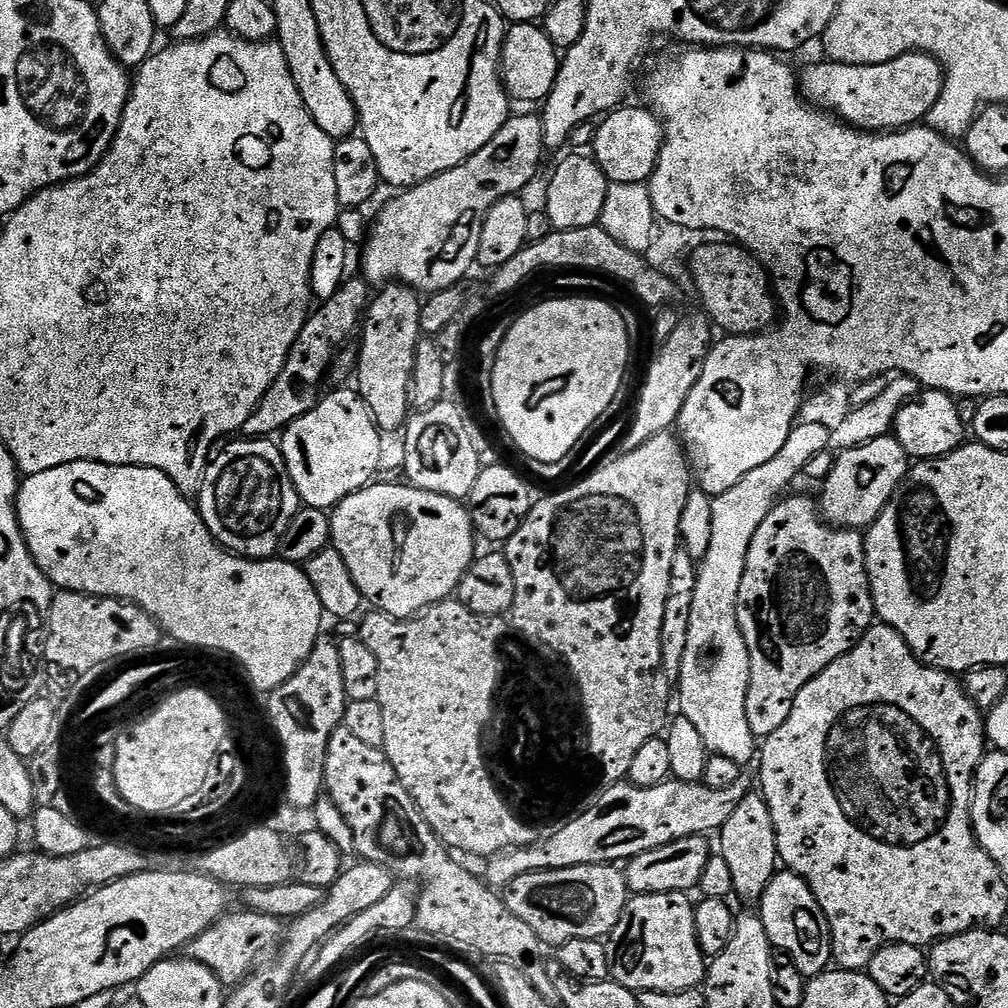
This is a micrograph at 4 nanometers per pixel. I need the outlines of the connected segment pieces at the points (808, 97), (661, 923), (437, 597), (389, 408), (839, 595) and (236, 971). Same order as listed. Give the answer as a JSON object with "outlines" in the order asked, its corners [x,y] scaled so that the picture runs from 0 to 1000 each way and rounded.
{"outlines":[[[[900,52],[878,63],[816,63],[793,76],[799,100],[858,131],[876,133],[912,124],[937,85],[937,66],[918,52]]],[[[640,885],[628,888],[624,892],[621,903],[613,915],[613,919],[609,919],[607,928],[602,930],[601,933],[603,938],[603,953],[605,954],[605,968],[610,975],[632,986],[637,984],[685,984],[693,981],[697,977],[700,971],[700,949],[698,943],[692,938],[692,927],[688,919],[688,907],[690,903],[688,894],[685,895],[683,892],[684,890],[677,885]]],[[[404,478],[396,480],[368,479],[364,484],[344,492],[327,508],[329,514],[328,543],[339,550],[348,571],[362,596],[372,606],[395,615],[417,610],[422,603],[438,599],[455,584],[462,565],[473,551],[474,533],[468,523],[468,512],[457,497],[411,484]]],[[[396,280],[378,285],[374,290],[377,291],[368,295],[359,317],[351,378],[353,377],[352,384],[363,399],[378,430],[396,430],[407,416],[413,345],[419,336],[419,298],[412,286],[406,286],[405,283]]],[[[782,490],[770,499],[760,510],[760,518],[752,522],[748,534],[744,538],[744,546],[740,550],[740,562],[736,569],[736,581],[732,581],[732,593],[730,594],[730,612],[732,621],[736,625],[736,633],[742,642],[744,653],[744,673],[742,674],[742,691],[740,692],[740,712],[744,716],[744,724],[751,732],[757,732],[768,728],[780,712],[784,712],[784,704],[788,700],[788,692],[800,677],[804,677],[819,661],[823,661],[831,653],[835,653],[847,640],[857,632],[858,627],[865,622],[870,614],[867,593],[861,576],[861,563],[859,562],[859,550],[857,549],[857,532],[852,527],[843,524],[831,524],[815,515],[815,509],[811,497],[802,492],[786,492]]],[[[232,903],[219,909],[216,916],[208,918],[185,938],[186,951],[204,958],[226,982],[239,976],[263,954],[269,953],[284,929],[284,921],[278,911],[247,903],[239,904]]]]}

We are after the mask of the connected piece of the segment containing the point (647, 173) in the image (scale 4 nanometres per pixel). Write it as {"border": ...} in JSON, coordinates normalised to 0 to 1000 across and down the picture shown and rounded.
{"border":[[[616,105],[602,112],[594,120],[586,150],[589,152],[591,164],[599,170],[603,180],[608,183],[617,181],[638,183],[646,180],[651,162],[655,160],[655,150],[659,148],[661,138],[661,127],[650,110],[640,107]]]}

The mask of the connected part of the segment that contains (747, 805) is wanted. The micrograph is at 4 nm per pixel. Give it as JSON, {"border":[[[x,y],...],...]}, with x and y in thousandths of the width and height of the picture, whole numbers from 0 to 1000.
{"border":[[[747,784],[742,790],[737,792],[732,802],[728,804],[722,814],[713,821],[714,841],[712,837],[712,848],[720,851],[724,858],[724,867],[728,867],[728,879],[726,880],[729,892],[739,893],[746,899],[753,898],[754,892],[760,887],[760,879],[770,869],[772,864],[772,835],[770,834],[770,824],[768,823],[768,812],[764,812],[764,800],[760,800],[757,789],[753,785]]]}

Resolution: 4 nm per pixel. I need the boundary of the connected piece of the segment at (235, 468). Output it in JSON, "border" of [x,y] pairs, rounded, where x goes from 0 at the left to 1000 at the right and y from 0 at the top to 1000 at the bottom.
{"border":[[[266,435],[234,436],[207,455],[196,507],[208,530],[227,548],[243,556],[268,556],[277,549],[280,530],[300,497],[284,466],[277,439]]]}

